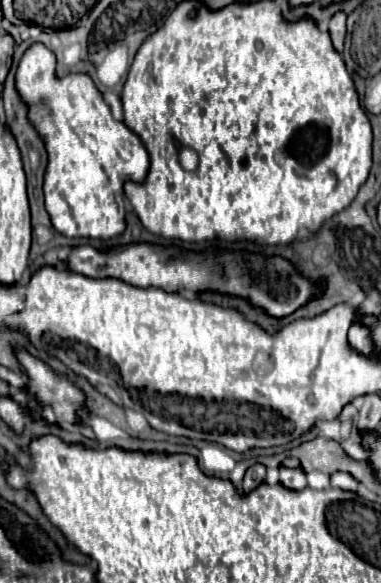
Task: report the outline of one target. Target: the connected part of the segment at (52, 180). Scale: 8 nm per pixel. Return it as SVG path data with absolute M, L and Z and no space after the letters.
M33 44L21 58L17 68L17 90L29 106L29 120L39 130L45 140L49 164L45 172L43 192L45 210L51 218L53 228L69 238L99 238L111 240L121 236L125 230L125 194L123 186L127 182L141 184L149 172L149 154L139 140L139 136L129 130L123 122L111 116L101 92L95 88L93 80L85 74L67 74L65 78L55 76L55 56L43 44Z

